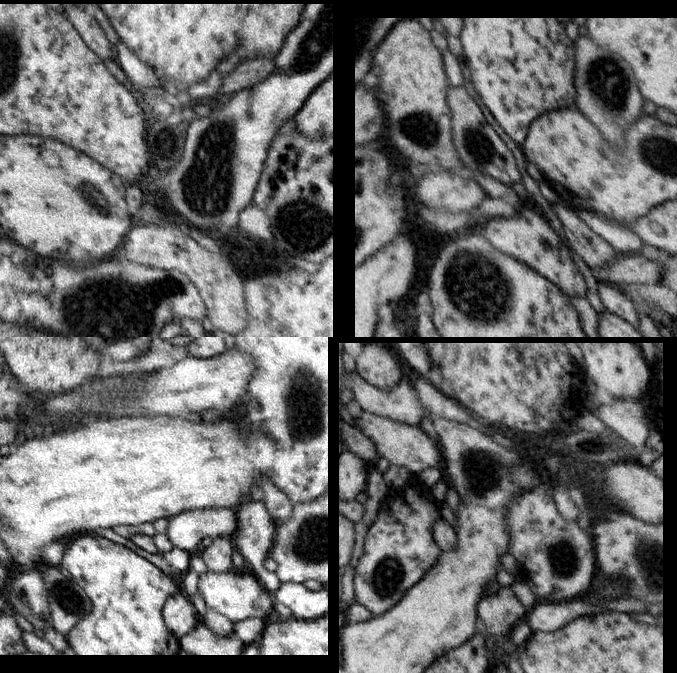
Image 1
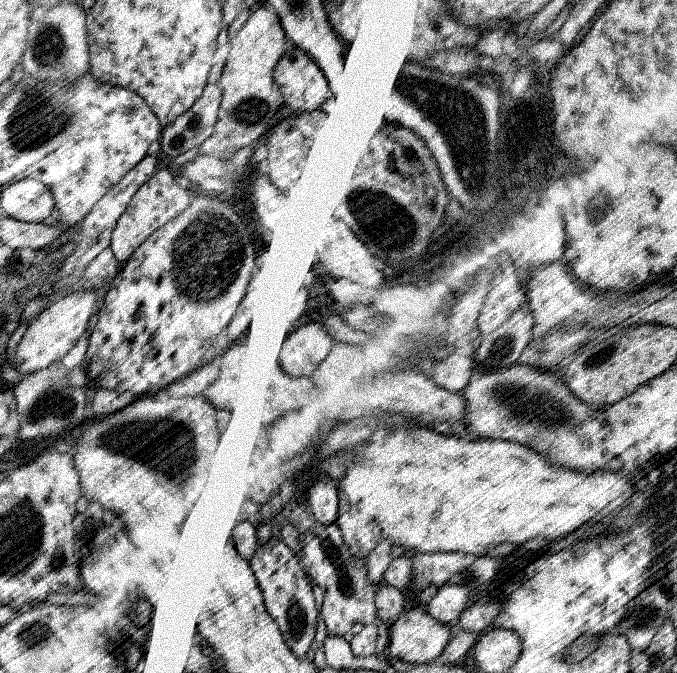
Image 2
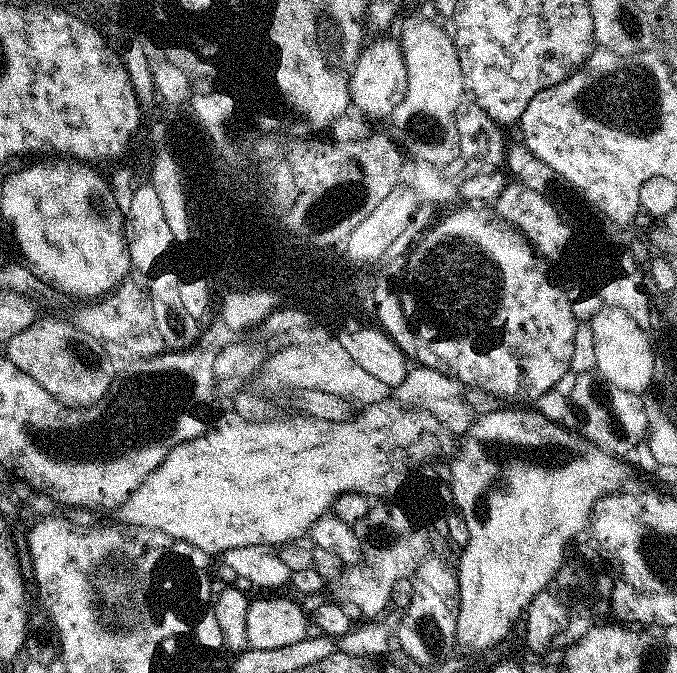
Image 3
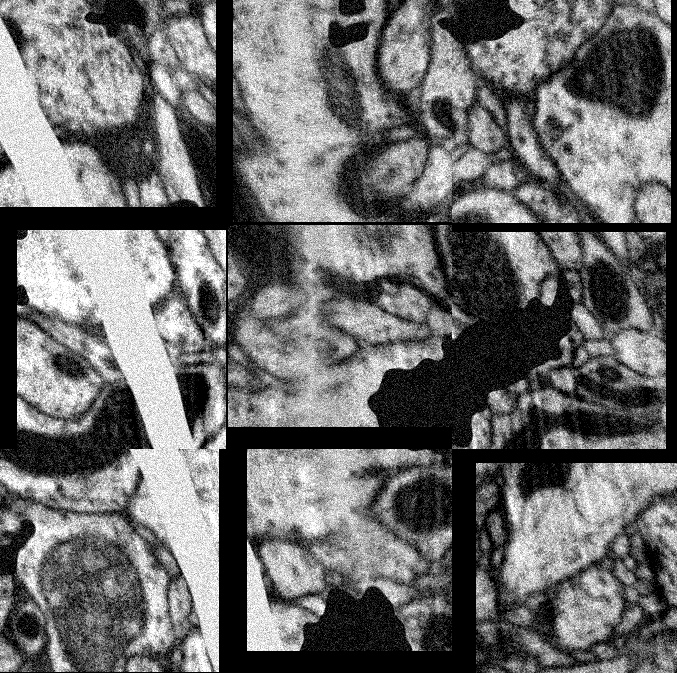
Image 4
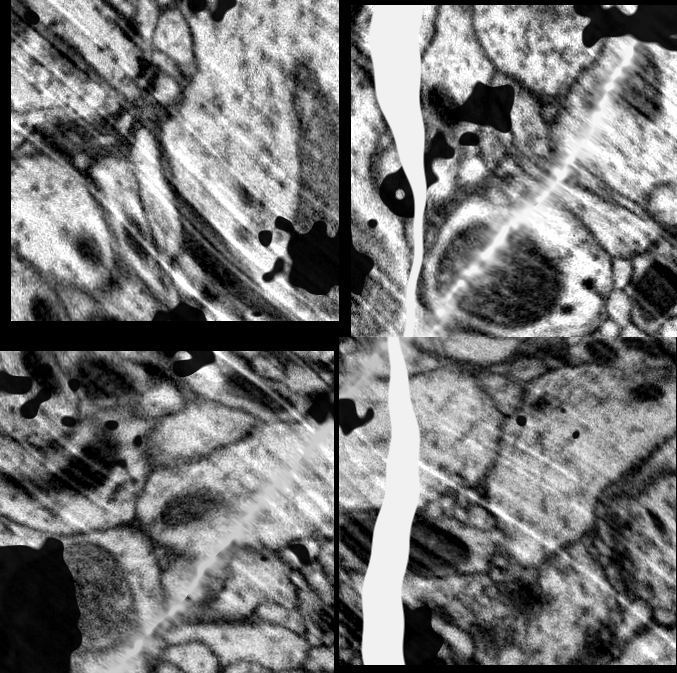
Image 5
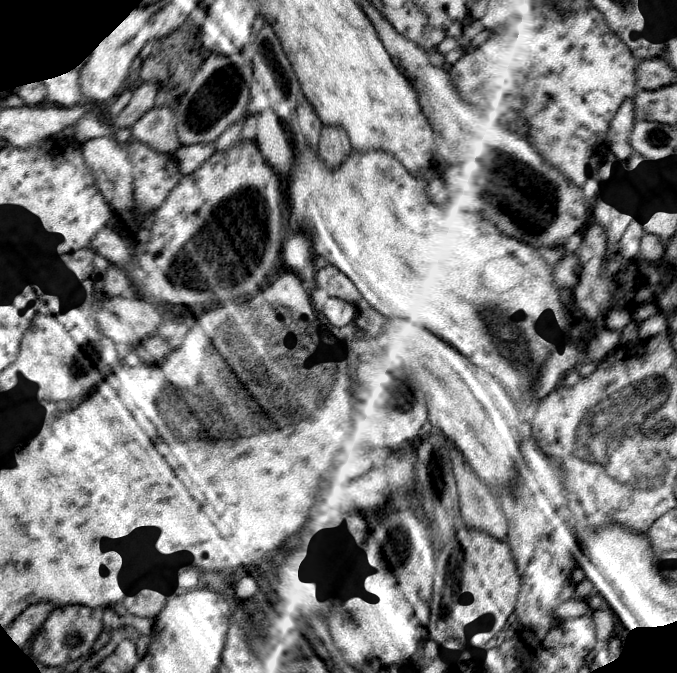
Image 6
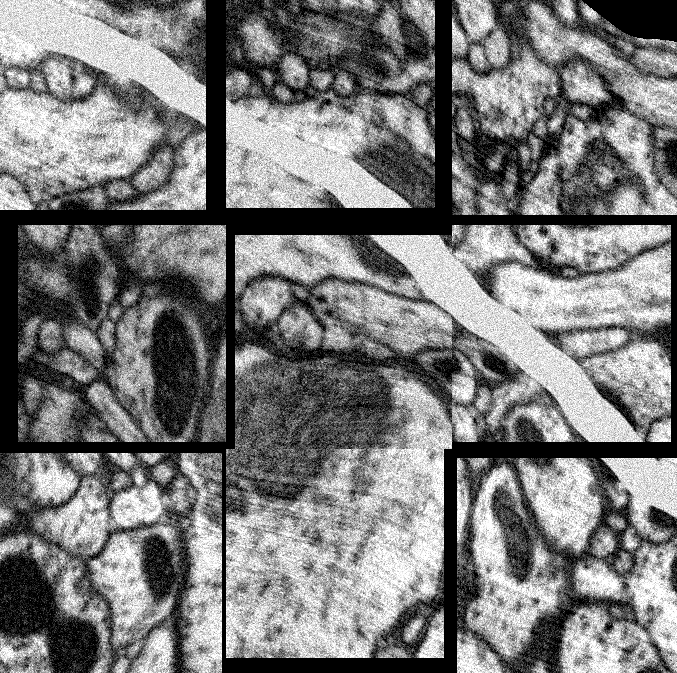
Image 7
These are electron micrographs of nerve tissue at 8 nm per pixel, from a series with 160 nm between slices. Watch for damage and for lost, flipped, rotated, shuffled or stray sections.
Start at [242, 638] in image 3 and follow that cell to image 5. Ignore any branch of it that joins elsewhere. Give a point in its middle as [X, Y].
[196, 658]

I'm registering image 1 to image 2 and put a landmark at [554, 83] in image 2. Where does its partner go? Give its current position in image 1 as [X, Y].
[136, 114]

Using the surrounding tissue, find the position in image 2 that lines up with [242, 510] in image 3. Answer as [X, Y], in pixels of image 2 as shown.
[427, 519]

